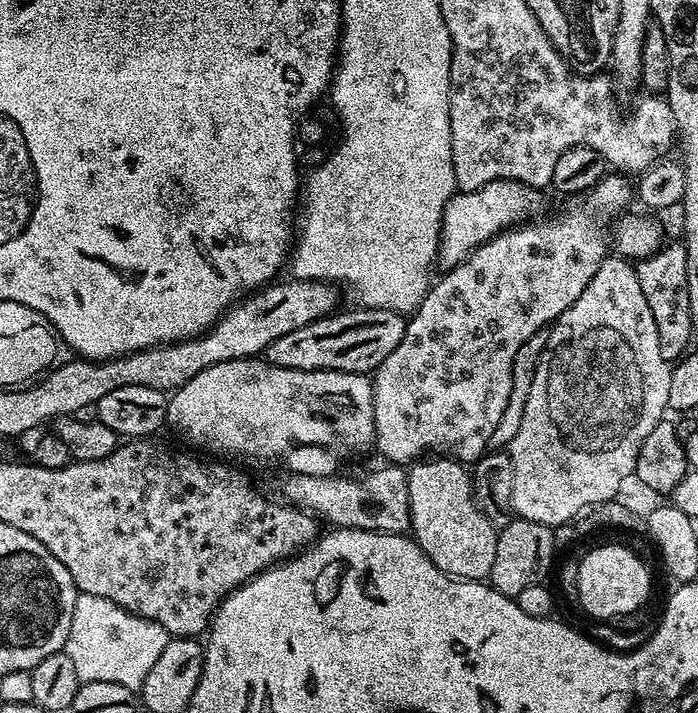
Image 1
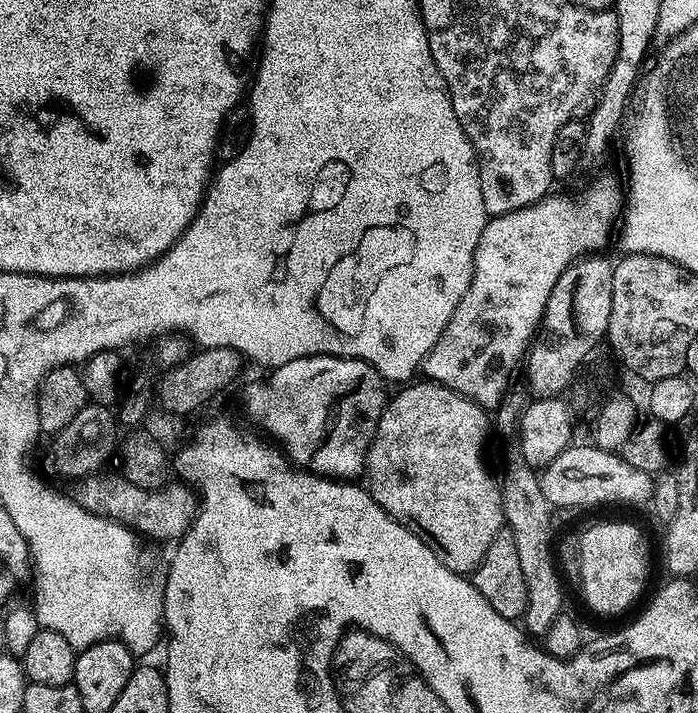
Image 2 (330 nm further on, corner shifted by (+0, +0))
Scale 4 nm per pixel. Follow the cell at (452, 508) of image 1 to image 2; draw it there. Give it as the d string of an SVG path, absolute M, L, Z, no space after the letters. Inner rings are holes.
M435 382L416 383L401 387L404 389L384 405L376 436L368 447L366 487L386 514L393 516L434 550L442 566L461 574L471 574L482 558L486 558L490 542L494 542L505 527L500 484L484 461L490 416L479 404L446 386Z

